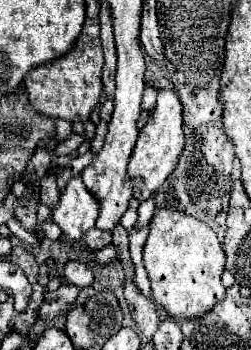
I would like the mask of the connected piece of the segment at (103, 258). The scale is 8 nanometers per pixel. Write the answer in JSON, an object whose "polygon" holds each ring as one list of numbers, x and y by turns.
{"polygon":[[112,244,107,245,101,250,94,251,93,253,94,260,101,265,105,265,112,262,116,259,116,257,117,253,115,251,115,247,113,247]]}

